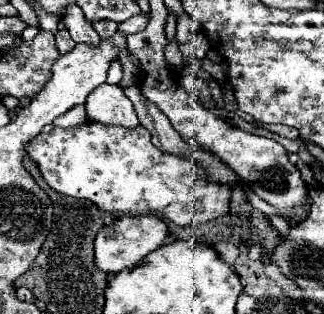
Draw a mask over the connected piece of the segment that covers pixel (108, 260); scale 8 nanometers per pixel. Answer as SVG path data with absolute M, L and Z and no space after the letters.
M124 215L120 219L116 219L112 225L104 227L94 241L94 261L98 265L98 269L102 269L104 273L120 273L124 269L134 267L142 257L146 257L148 253L152 253L154 249L158 249L164 243L164 237L168 235L168 227L162 219L158 219L156 215Z

